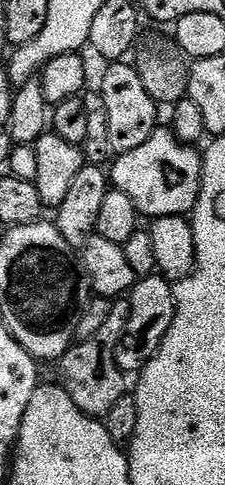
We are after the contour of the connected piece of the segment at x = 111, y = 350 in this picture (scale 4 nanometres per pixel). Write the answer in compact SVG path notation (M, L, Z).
M118 298L110 305L108 322L96 330L96 334L87 340L78 340L57 361L57 379L60 387L70 395L72 402L80 406L80 410L91 418L105 418L122 396L127 395L127 373L120 370L118 358L120 341L126 333L126 323L129 320L130 302L126 298Z

